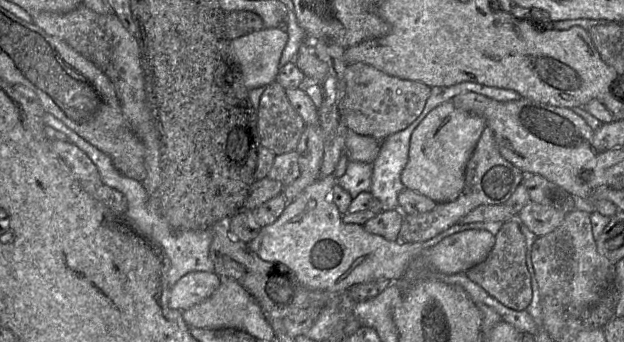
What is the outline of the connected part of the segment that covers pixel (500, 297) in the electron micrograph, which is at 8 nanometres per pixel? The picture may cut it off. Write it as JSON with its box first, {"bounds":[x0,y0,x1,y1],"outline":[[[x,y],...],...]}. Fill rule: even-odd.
{"bounds":[464,219,532,311],"outline":[[[510,219],[502,223],[500,230],[495,235],[493,248],[487,258],[464,273],[471,281],[505,307],[516,311],[526,310],[531,303],[532,290],[525,254],[526,243],[520,223],[517,219]]]}

